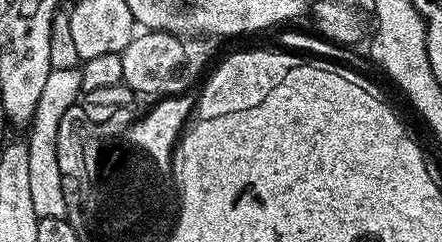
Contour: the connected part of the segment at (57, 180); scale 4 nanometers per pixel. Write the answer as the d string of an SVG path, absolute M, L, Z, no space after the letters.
M72 68L51 70L44 89L40 92L40 104L36 104L34 118L28 127L28 173L32 191L32 204L39 218L66 218L63 185L61 184L60 163L57 159L56 136L60 120L66 109L72 108L82 94L82 71Z

